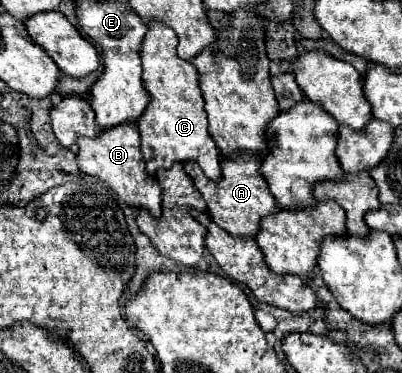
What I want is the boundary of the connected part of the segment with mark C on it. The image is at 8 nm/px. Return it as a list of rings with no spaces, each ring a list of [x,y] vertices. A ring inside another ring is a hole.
[[[150,22],[140,56],[144,66],[142,80],[150,94],[146,114],[142,114],[138,122],[138,130],[142,136],[142,154],[146,158],[146,172],[154,176],[160,168],[192,160],[202,168],[206,178],[218,182],[222,174],[222,156],[212,136],[208,134],[208,118],[204,112],[204,98],[196,74],[198,70],[176,54],[174,30],[160,22]]]

